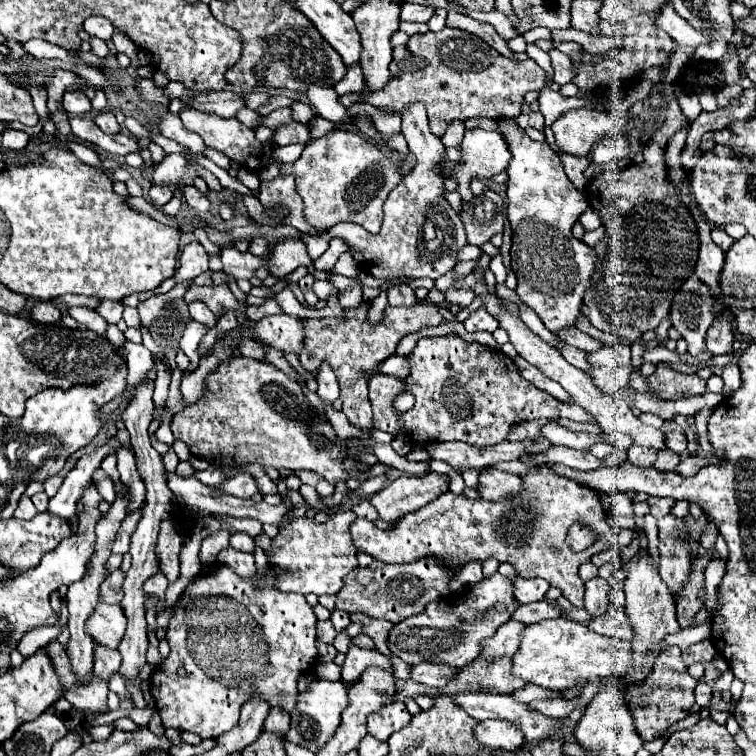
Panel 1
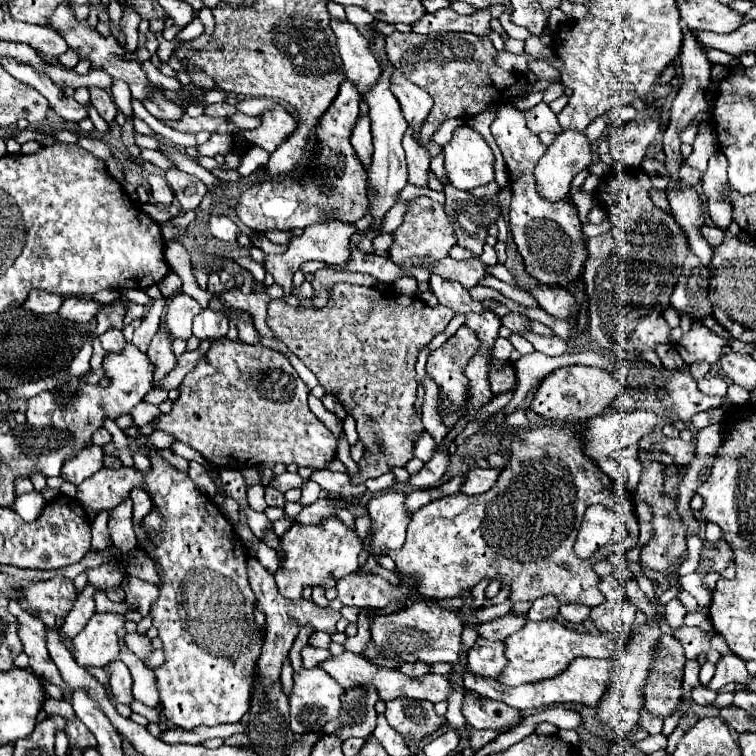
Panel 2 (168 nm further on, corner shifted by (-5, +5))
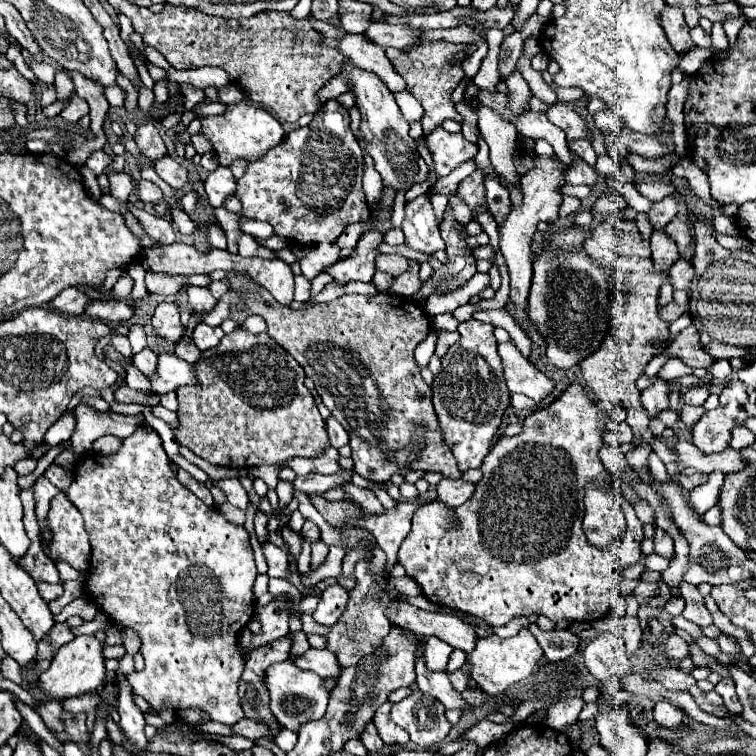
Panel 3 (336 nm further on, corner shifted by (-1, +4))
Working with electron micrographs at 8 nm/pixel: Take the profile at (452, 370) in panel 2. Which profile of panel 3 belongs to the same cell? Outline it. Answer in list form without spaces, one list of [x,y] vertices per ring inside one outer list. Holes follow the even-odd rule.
[[[441,331],[439,335],[437,335],[437,351],[435,351],[435,355],[437,357],[443,357],[445,353],[447,353],[447,349],[453,345],[453,343],[457,343],[459,341],[459,333],[457,331]]]

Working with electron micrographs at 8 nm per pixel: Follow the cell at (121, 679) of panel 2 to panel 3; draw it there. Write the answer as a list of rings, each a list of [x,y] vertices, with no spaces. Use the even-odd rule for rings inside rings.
[[[123,675],[119,677],[119,703],[117,703],[117,713],[119,713],[119,727],[123,727],[125,737],[131,741],[131,747],[125,747],[127,753],[133,755],[135,749],[145,749],[147,745],[147,737],[143,733],[145,727],[145,717],[141,713],[141,709],[133,703],[133,695],[131,695],[131,685],[127,683],[127,679]]]

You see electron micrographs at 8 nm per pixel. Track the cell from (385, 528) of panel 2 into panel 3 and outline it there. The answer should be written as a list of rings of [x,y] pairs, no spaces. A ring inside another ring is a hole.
[[[359,561],[353,569],[353,575],[357,577],[357,587],[349,593],[349,603],[347,609],[343,611],[343,615],[339,617],[339,621],[331,627],[331,631],[325,635],[327,639],[327,649],[331,653],[335,653],[339,657],[339,667],[349,667],[349,665],[357,665],[357,661],[375,651],[379,647],[379,643],[383,643],[383,637],[387,637],[391,623],[385,617],[385,609],[381,605],[381,601],[373,599],[373,595],[377,591],[381,591],[381,575],[371,575],[367,573],[371,561]]]

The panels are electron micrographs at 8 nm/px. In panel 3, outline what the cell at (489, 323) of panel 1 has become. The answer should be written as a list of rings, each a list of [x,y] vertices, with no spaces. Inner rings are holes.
[[[471,319],[461,323],[457,331],[461,339],[441,357],[441,371],[433,377],[433,405],[443,429],[443,441],[465,473],[469,469],[479,469],[483,457],[495,443],[497,429],[511,403],[511,393],[505,385],[501,357],[497,355],[493,325]],[[459,349],[483,359],[459,359]]]

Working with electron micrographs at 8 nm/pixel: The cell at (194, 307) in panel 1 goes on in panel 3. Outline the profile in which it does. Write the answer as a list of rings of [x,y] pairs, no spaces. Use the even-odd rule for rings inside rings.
[[[199,323],[193,331],[193,341],[199,351],[207,351],[207,349],[213,349],[215,345],[219,345],[223,335],[225,333],[221,331],[221,327],[209,327],[205,323]]]

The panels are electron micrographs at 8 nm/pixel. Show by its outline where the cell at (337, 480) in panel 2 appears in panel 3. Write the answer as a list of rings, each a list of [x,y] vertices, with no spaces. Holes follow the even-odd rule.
[[[345,483],[343,489],[347,491],[347,495],[349,495],[351,501],[355,501],[357,505],[361,505],[363,511],[373,513],[373,515],[381,515],[381,513],[383,513],[383,505],[379,503],[379,499],[375,497],[373,491],[369,491],[369,489],[359,489],[359,487],[355,487],[353,483]]]

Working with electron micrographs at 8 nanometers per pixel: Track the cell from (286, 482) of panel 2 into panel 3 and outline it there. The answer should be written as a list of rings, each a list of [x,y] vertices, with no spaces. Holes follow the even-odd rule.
[[[345,469],[345,471],[337,471],[335,475],[321,475],[321,473],[309,473],[303,477],[297,477],[293,481],[293,487],[305,493],[325,493],[329,489],[341,487],[345,483],[351,481],[353,469]]]

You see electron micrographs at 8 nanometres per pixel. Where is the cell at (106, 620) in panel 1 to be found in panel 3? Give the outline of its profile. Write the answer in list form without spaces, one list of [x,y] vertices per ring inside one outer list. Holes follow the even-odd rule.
[[[93,635],[75,637],[71,643],[63,645],[59,649],[51,667],[39,677],[39,687],[45,691],[45,695],[59,699],[59,701],[95,691],[105,679],[105,657],[101,653],[101,647],[103,647],[103,643],[99,643]]]

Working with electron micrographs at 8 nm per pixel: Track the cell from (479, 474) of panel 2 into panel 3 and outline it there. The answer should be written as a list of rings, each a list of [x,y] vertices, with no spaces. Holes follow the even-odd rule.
[[[441,479],[437,485],[437,499],[449,509],[463,505],[475,491],[475,485],[465,483],[463,479]]]

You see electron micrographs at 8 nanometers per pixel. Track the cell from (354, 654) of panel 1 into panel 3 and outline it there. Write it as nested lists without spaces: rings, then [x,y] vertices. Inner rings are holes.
[[[429,637],[429,651],[425,651],[427,667],[431,671],[445,671],[451,653],[453,649],[445,641],[439,641],[439,637]]]

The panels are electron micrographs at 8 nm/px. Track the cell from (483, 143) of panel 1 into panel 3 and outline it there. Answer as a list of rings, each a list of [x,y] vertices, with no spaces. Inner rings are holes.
[[[441,127],[425,135],[425,147],[433,157],[433,169],[437,177],[449,175],[463,161],[469,161],[477,155],[475,143],[467,141],[461,133],[449,133]]]

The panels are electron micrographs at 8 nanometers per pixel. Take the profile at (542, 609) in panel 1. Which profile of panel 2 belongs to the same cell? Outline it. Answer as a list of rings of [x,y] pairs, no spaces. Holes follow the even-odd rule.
[[[507,612],[507,614],[501,616],[501,618],[495,618],[495,620],[491,620],[491,622],[479,624],[479,626],[477,626],[477,632],[479,632],[483,638],[489,638],[489,640],[505,640],[507,636],[519,632],[519,628],[523,628],[525,622],[527,622],[527,614]]]

